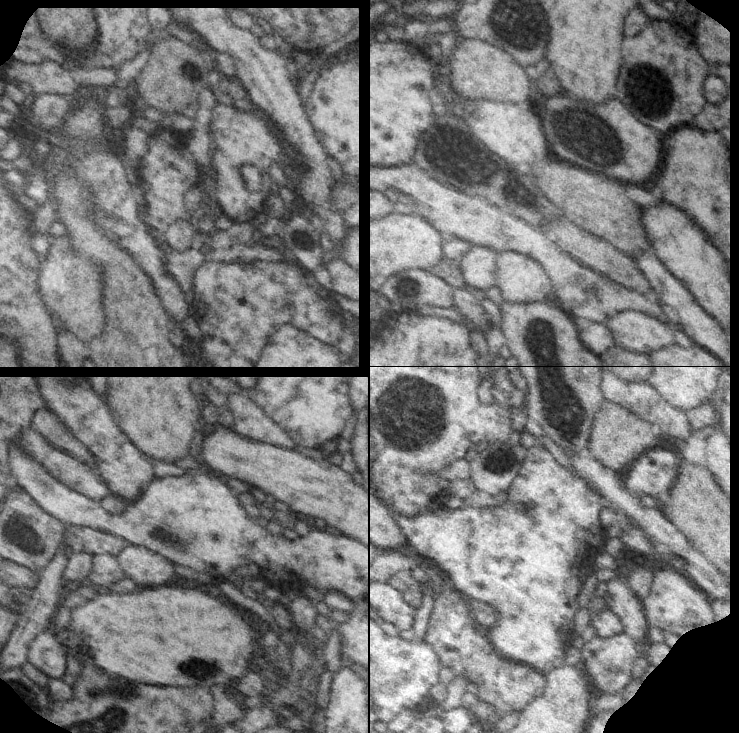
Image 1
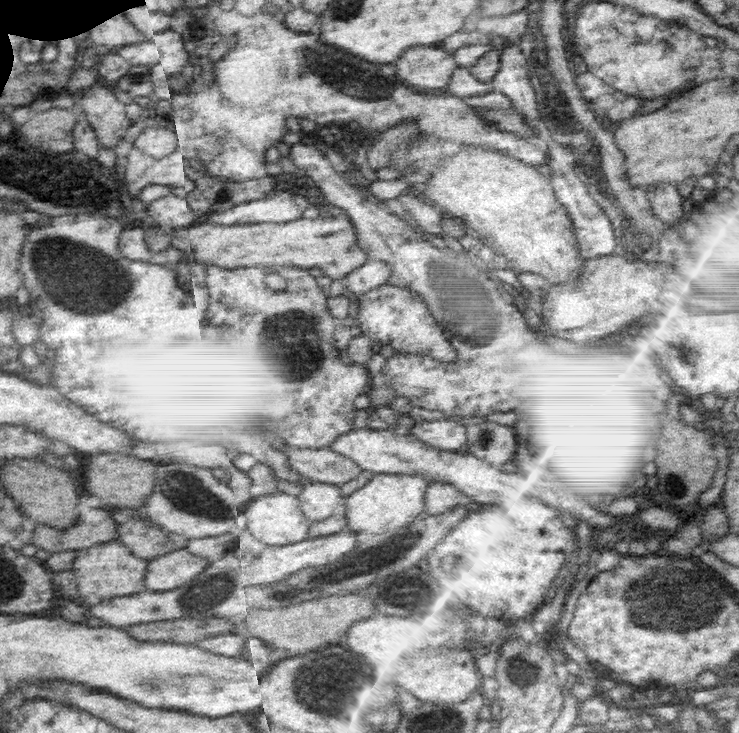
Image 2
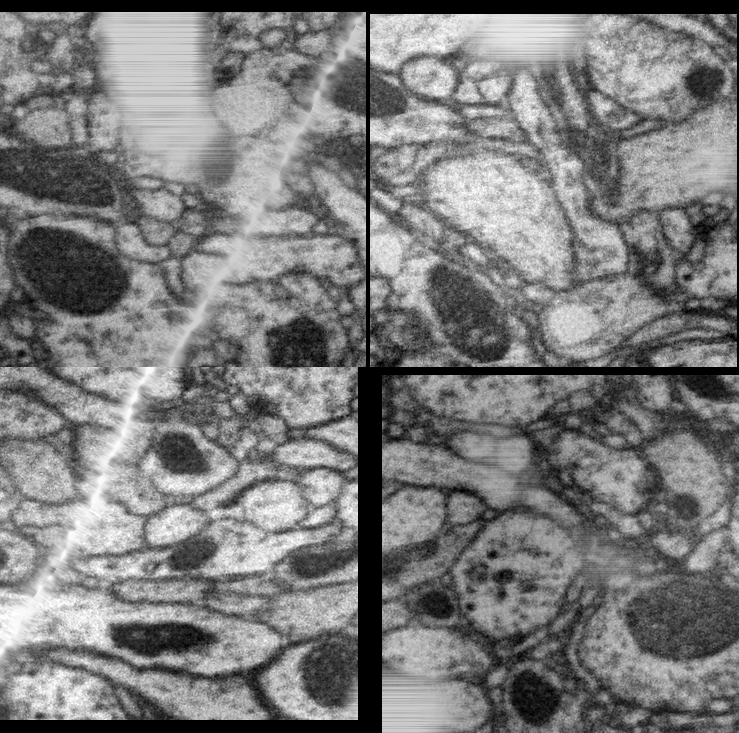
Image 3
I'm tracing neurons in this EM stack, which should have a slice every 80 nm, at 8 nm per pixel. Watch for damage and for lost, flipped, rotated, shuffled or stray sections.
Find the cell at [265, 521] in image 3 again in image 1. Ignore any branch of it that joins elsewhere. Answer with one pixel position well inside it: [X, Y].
[519, 277]

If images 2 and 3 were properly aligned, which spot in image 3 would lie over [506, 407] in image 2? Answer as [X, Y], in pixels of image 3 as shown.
[530, 416]

